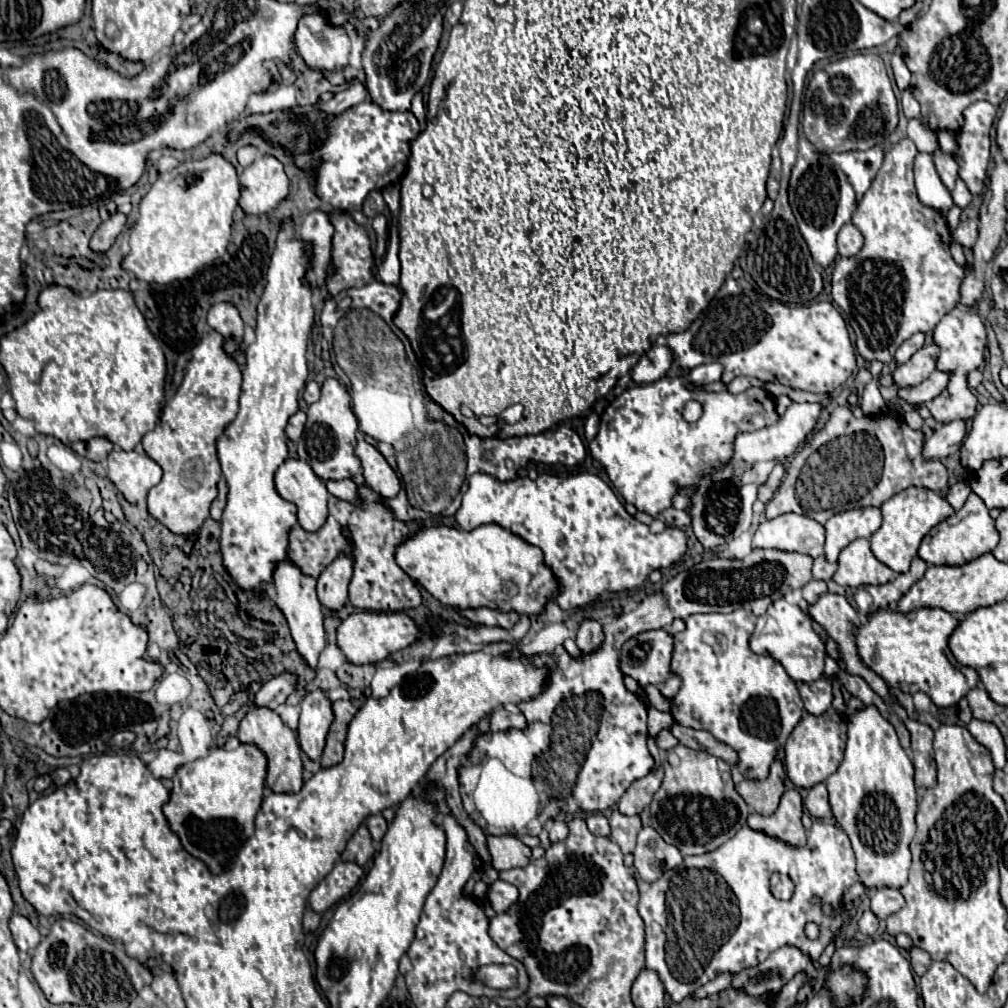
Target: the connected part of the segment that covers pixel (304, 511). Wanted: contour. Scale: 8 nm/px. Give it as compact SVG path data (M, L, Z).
M287 457L275 473L275 487L283 499L295 503L297 521L305 531L315 531L323 525L329 491L307 463Z

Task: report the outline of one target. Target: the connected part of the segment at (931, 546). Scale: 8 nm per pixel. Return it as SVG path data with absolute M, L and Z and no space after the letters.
M971 493L969 499L965 501L965 505L959 511L955 511L955 515L941 521L939 525L935 525L929 531L929 535L923 537L917 555L927 565L965 565L989 551L993 551L997 547L997 543L999 543L999 533L995 533L995 525L993 525L993 519L989 517L989 509L985 507L981 497Z

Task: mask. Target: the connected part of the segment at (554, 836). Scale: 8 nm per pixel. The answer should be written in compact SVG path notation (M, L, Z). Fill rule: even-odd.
M555 821L553 827L551 827L551 831L549 831L549 839L555 843L555 841L563 841L567 835L569 835L569 827L567 827L567 823L563 823L563 821Z

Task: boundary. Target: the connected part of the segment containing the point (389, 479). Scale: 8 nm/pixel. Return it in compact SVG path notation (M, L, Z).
M361 435L355 445L355 455L361 459L367 487L371 487L383 497L395 497L399 493L401 483L399 483L397 473L389 467L385 457L373 445L369 445Z

